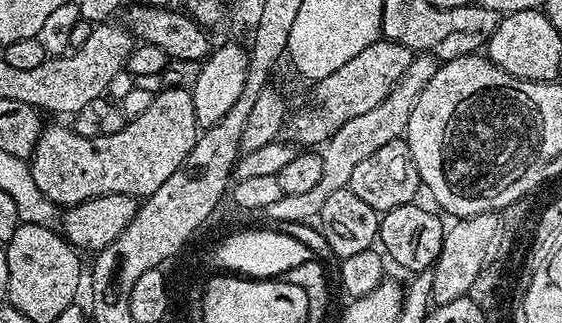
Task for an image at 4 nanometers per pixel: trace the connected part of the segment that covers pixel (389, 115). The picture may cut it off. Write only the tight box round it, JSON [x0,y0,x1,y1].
[265,53,440,223]

